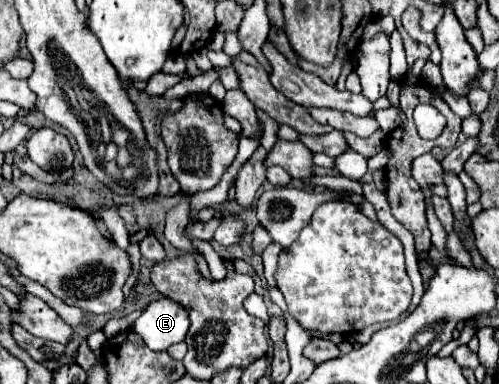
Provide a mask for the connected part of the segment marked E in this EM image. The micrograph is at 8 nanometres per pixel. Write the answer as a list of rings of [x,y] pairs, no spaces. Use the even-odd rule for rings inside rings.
[[[160,298],[144,308],[132,330],[140,334],[150,350],[166,350],[168,346],[184,340],[188,326],[188,310],[180,302]]]

